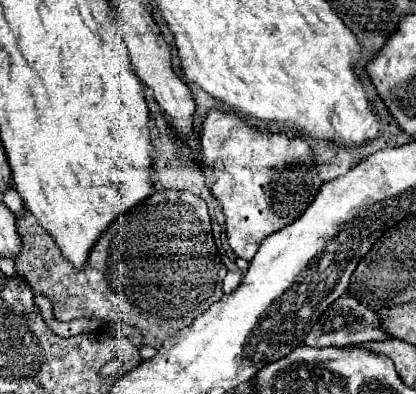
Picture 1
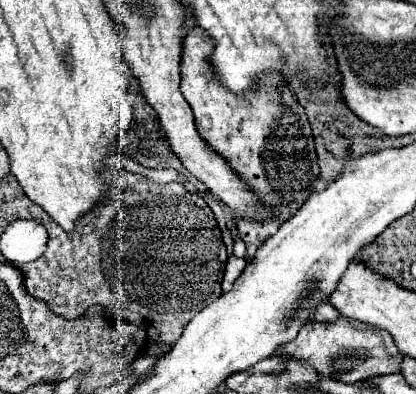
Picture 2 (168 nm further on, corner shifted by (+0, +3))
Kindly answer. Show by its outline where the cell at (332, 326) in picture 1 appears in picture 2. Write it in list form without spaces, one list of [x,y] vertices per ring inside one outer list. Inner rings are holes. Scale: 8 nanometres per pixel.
[[[324,303],[324,305],[320,305],[320,309],[316,309],[314,321],[318,321],[318,323],[332,323],[338,315],[340,313],[330,303]]]

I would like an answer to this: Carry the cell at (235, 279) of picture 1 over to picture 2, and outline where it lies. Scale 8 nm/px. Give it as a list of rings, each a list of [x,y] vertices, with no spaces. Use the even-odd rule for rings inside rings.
[[[236,255],[228,257],[228,265],[226,265],[226,273],[224,273],[224,281],[222,281],[222,291],[230,291],[234,281],[240,277],[240,273],[244,271],[244,267],[248,265],[248,259],[240,259]]]

